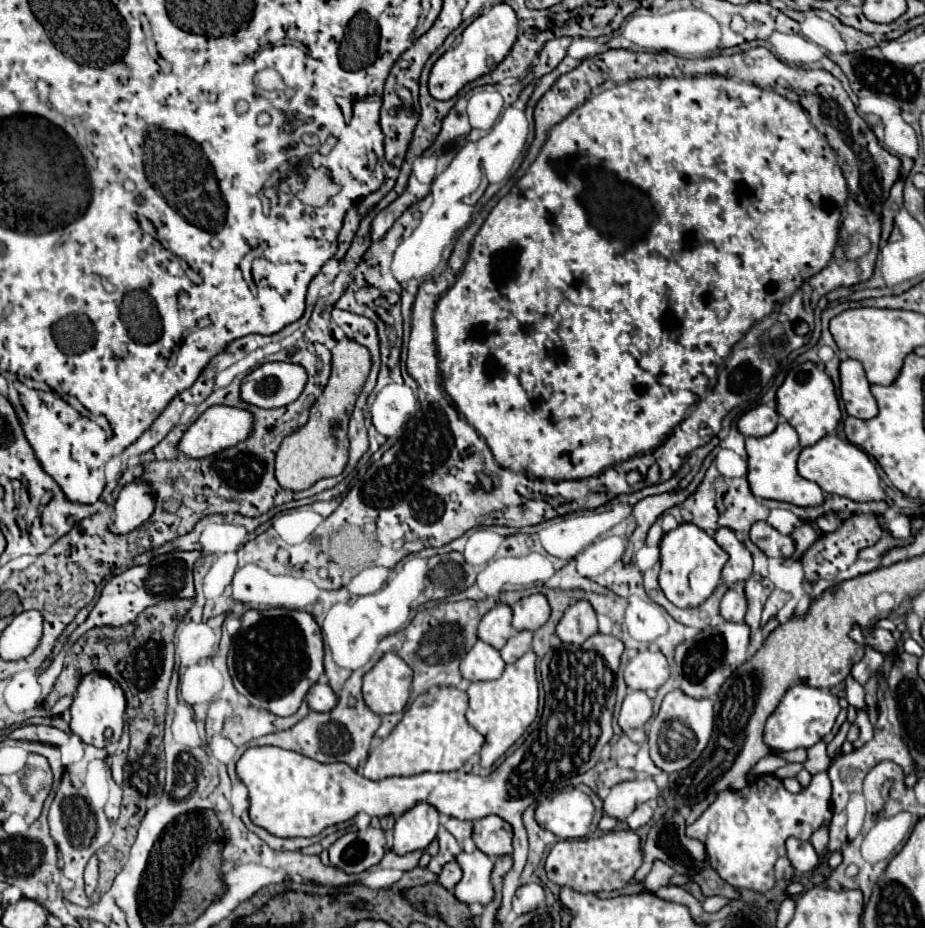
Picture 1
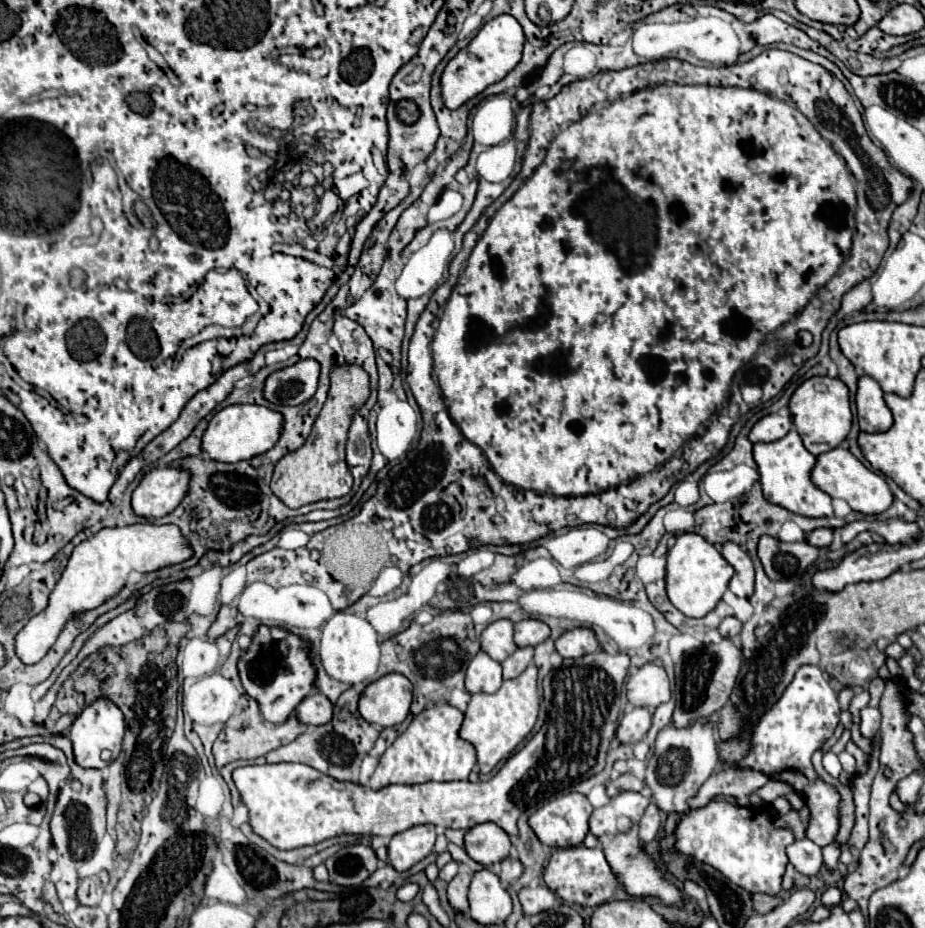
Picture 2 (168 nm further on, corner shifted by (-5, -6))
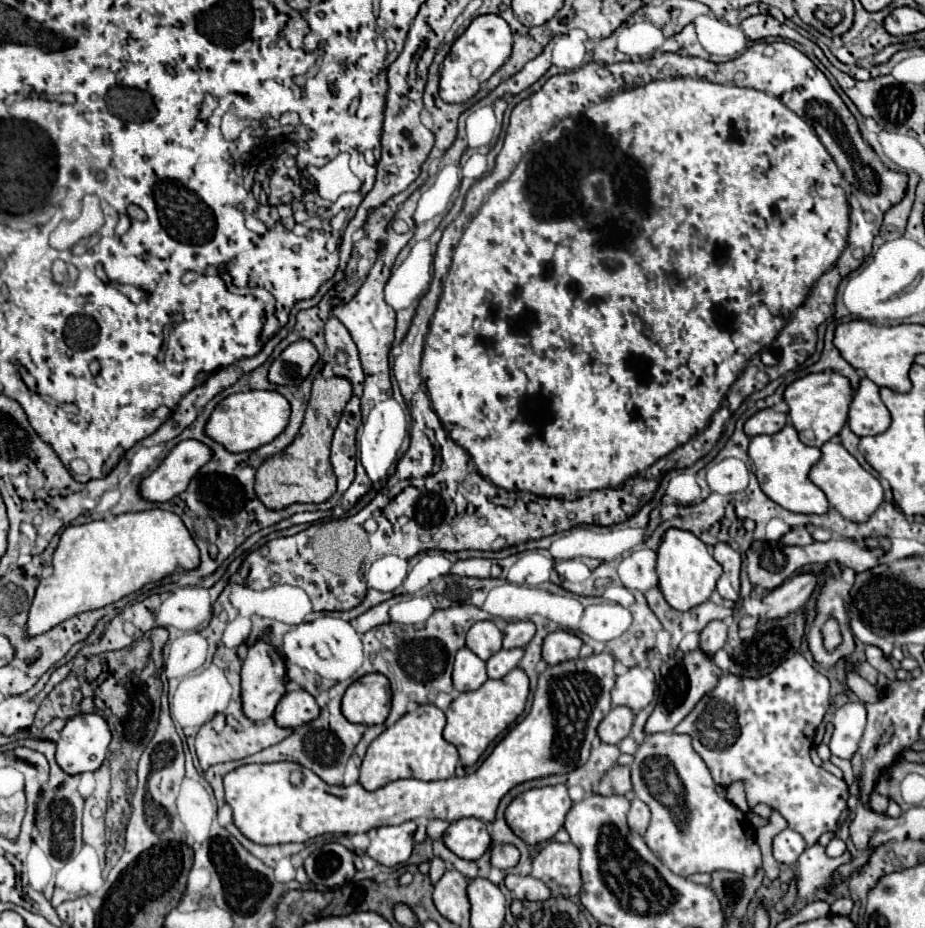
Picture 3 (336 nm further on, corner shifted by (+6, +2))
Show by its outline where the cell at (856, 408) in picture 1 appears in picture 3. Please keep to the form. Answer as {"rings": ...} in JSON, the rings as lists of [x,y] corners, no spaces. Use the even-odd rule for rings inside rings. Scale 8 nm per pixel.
{"rings":[[[862,378],[860,388],[854,394],[854,400],[850,404],[850,416],[848,416],[848,426],[856,436],[876,436],[888,430],[890,426],[890,412],[884,406],[878,386]]]}

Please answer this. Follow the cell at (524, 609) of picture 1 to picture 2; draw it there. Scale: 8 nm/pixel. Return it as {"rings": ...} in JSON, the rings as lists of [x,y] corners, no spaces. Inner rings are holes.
{"rings":[[[527,618],[515,624],[515,644],[517,646],[537,646],[549,638],[549,626],[543,620]]]}

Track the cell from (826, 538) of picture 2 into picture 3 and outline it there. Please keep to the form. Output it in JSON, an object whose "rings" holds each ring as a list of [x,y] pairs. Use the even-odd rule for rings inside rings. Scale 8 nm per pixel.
{"rings":[[[800,526],[800,528],[788,530],[788,532],[780,538],[780,542],[782,542],[784,546],[808,546],[808,544],[812,544],[814,540],[812,540],[812,536],[810,536],[810,530],[804,528],[804,526]]]}

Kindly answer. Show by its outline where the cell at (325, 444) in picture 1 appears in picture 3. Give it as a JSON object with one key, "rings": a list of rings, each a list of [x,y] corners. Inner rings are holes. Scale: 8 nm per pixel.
{"rings":[[[316,378],[306,416],[298,438],[280,454],[268,458],[256,472],[256,496],[268,510],[282,510],[296,502],[326,502],[336,492],[336,478],[330,466],[330,442],[344,406],[352,398],[346,378]]]}

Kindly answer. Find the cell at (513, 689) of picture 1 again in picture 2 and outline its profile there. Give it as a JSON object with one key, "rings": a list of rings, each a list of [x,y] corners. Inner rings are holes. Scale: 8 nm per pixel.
{"rings":[[[531,664],[517,678],[505,680],[495,694],[473,694],[465,710],[465,720],[459,730],[461,738],[471,742],[477,750],[477,764],[481,774],[489,774],[501,760],[509,758],[517,744],[529,736],[539,714],[539,690],[537,690],[537,666]]]}

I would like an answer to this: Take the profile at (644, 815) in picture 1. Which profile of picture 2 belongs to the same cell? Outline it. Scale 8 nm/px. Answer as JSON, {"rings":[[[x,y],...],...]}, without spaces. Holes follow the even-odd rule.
{"rings":[[[651,802],[639,822],[639,840],[645,844],[645,842],[651,842],[657,832],[661,828],[661,810]]]}

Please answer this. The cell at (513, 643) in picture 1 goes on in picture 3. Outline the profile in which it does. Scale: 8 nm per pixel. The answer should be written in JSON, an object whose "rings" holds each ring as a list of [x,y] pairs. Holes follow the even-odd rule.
{"rings":[[[514,648],[514,650],[500,650],[496,652],[488,662],[486,662],[486,670],[488,670],[488,678],[500,680],[504,678],[510,670],[514,670],[520,662],[520,658],[524,656],[522,648]]]}

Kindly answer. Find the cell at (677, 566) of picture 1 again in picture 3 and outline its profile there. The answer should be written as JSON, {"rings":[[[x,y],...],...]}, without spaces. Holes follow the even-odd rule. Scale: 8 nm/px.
{"rings":[[[670,528],[658,548],[656,572],[660,578],[658,588],[664,594],[666,602],[676,610],[690,610],[710,598],[718,578],[722,576],[722,566],[718,566],[718,562],[708,552],[706,544],[698,540],[692,532]]]}

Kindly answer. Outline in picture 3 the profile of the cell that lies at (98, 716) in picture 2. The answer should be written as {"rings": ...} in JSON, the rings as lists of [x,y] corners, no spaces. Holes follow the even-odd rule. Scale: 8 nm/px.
{"rings":[[[80,714],[66,722],[56,744],[56,762],[66,774],[94,772],[102,766],[110,744],[110,730],[102,716]]]}

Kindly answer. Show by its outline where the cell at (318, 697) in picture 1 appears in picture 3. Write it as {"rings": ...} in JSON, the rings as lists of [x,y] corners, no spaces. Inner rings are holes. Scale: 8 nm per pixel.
{"rings":[[[306,690],[286,692],[274,710],[274,720],[280,728],[298,728],[316,720],[320,708]]]}

